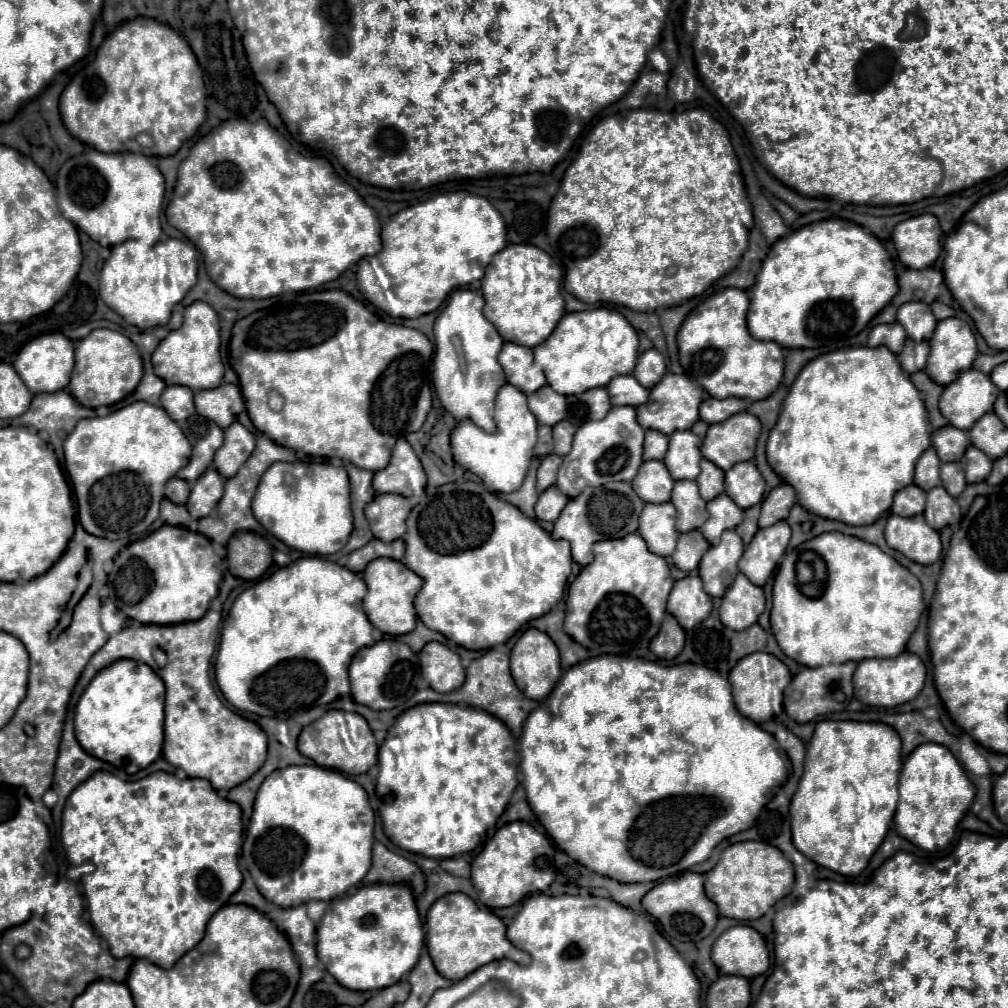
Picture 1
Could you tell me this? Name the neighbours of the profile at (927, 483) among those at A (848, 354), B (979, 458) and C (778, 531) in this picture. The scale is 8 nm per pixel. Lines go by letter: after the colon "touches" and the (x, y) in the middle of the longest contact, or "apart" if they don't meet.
A: touches (916, 462)
B: apart
C: apart

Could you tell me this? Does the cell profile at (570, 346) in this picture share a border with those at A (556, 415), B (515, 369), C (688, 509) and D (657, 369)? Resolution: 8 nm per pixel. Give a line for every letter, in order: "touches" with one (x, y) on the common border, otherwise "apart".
A: touches (556, 390)
B: touches (539, 367)
C: apart
D: touches (635, 363)

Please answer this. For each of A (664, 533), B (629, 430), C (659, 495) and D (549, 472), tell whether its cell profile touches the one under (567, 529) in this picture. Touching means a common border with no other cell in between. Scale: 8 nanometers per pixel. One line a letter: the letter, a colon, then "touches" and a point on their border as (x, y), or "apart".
A: touches (639, 517)
B: touches (601, 486)
C: touches (637, 493)
D: apart

